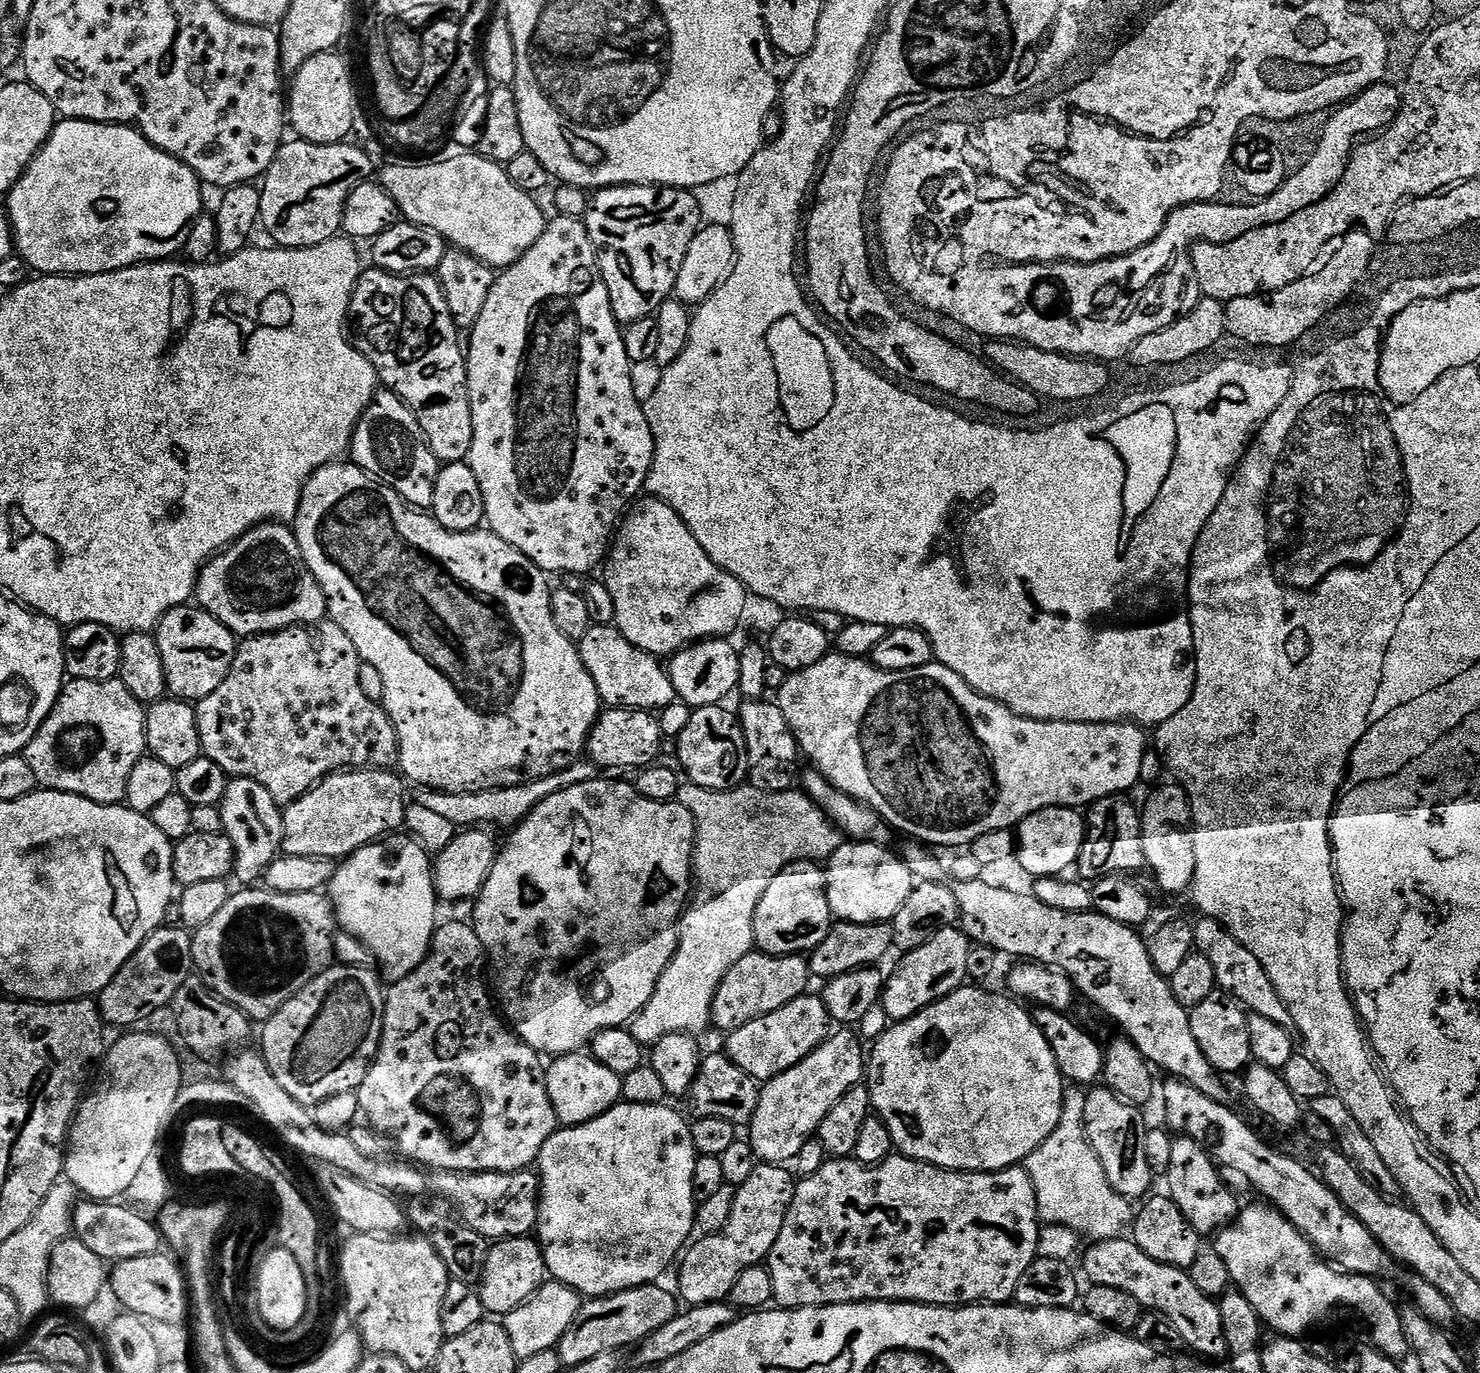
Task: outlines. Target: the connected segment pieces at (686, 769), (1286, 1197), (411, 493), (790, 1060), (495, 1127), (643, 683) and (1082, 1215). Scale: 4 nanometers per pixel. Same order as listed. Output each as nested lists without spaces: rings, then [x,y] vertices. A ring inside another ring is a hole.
[[[719,704],[695,709],[686,728],[674,740],[676,756],[680,759],[679,771],[691,783],[719,792],[731,792],[748,779],[746,738],[742,734],[740,717],[735,711],[727,712],[726,709]]]
[[[1168,1078],[1165,1081],[1167,1127],[1173,1133],[1200,1143],[1221,1169],[1229,1168],[1245,1176],[1264,1195],[1261,1197],[1283,1213],[1329,1264],[1354,1276],[1373,1278],[1388,1276],[1398,1268],[1397,1261],[1377,1242],[1374,1234],[1342,1206],[1338,1194],[1334,1194],[1313,1169],[1312,1173],[1302,1161],[1271,1148],[1232,1106],[1214,1102],[1214,1098],[1208,1098],[1202,1090],[1196,1090],[1184,1080]]]
[[[387,390],[377,391],[354,430],[350,456],[355,463],[366,469],[371,476],[375,476],[380,483],[390,485],[413,508],[431,509],[434,502],[434,486],[442,465],[430,450],[430,446],[424,438],[424,432],[420,429],[418,418],[399,396]]]
[[[812,995],[794,998],[794,1002],[782,1006],[782,1010],[774,1010],[774,1014],[766,1014],[754,1022],[746,1022],[746,1026],[727,1033],[727,1056],[757,1082],[773,1080],[778,1074],[798,1066],[802,1058],[806,1058],[823,1040],[828,1039],[834,1024],[823,999],[819,995]]]
[[[452,920],[449,924],[441,923],[432,933],[432,946],[428,949],[428,957],[409,976],[395,981],[387,989],[380,1049],[376,1051],[376,1058],[366,1078],[355,1091],[360,1111],[366,1117],[367,1123],[380,1134],[391,1137],[395,1147],[403,1153],[403,1157],[428,1170],[523,1172],[531,1169],[539,1161],[542,1146],[546,1146],[548,1139],[558,1131],[554,1106],[551,1105],[550,1094],[547,1093],[545,1061],[541,1053],[534,1051],[526,1041],[520,1039],[502,1019],[489,985],[488,988],[484,985],[484,964],[486,968],[484,947],[471,923],[463,924],[460,920]]]
[[[593,624],[590,630],[586,630],[586,638],[582,638],[578,642],[578,647],[580,649],[580,657],[582,658],[582,662],[586,666],[586,670],[590,674],[590,678],[594,678],[594,686],[598,686],[598,694],[600,695],[601,701],[607,707],[610,708],[633,708],[634,710],[638,710],[639,712],[651,712],[653,714],[659,713],[661,709],[671,706],[674,703],[677,703],[678,697],[676,691],[674,690],[674,682],[670,682],[670,678],[668,677],[668,669],[665,667],[663,663],[656,656],[642,651],[638,646],[631,644],[627,641],[626,638],[619,632],[618,628],[615,626],[609,626],[606,624]]]
[[[1065,1087],[1062,1118],[1058,1122],[1054,1134],[1050,1134],[1050,1138],[1046,1138],[1046,1142],[1042,1142],[1042,1146],[1038,1146],[1038,1150],[1034,1150],[1028,1155],[1026,1167],[1034,1182],[1034,1194],[1038,1202],[1040,1218],[1045,1225],[1064,1224],[1067,1228],[1077,1229],[1081,1237],[1092,1242],[1115,1240],[1123,1237],[1131,1229],[1134,1208],[1128,1205],[1131,1204],[1129,1197],[1119,1196],[1114,1190],[1114,1186],[1110,1186],[1110,1182],[1106,1178],[1106,1170],[1102,1170],[1102,1162],[1096,1151],[1092,1149],[1092,1143],[1088,1140],[1084,1129],[1087,1097],[1088,1092],[1083,1087]]]

